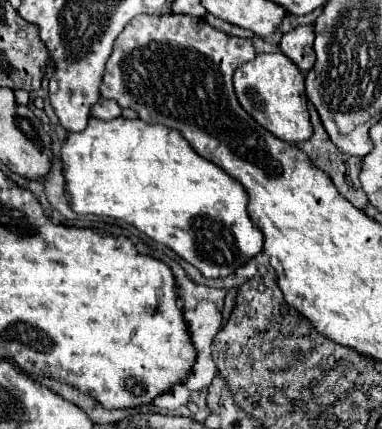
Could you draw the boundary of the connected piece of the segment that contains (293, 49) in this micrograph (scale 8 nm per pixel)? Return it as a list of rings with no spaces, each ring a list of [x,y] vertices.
[[[312,25],[294,27],[280,41],[282,53],[288,55],[298,65],[298,69],[304,73],[310,71],[316,61],[316,53],[312,45],[314,45],[314,27]]]

